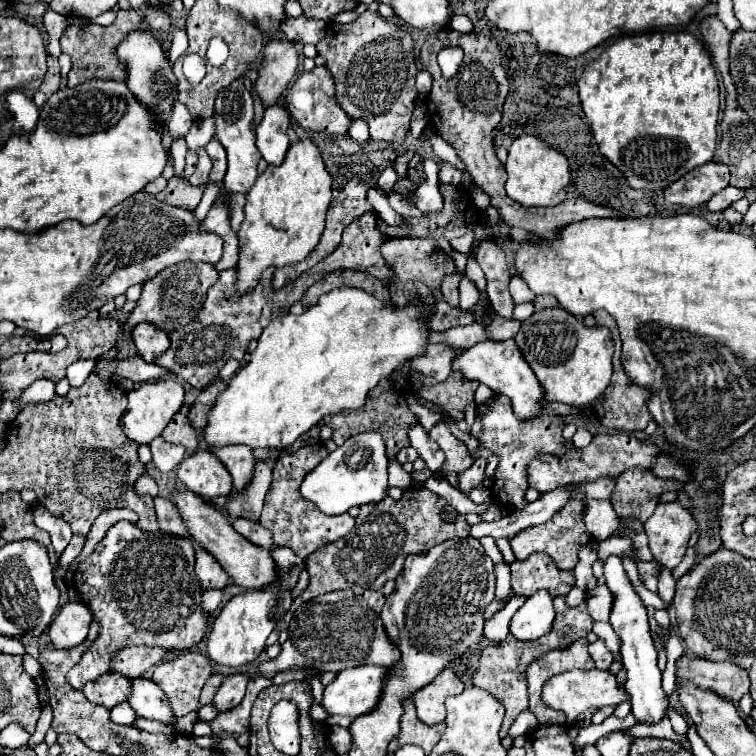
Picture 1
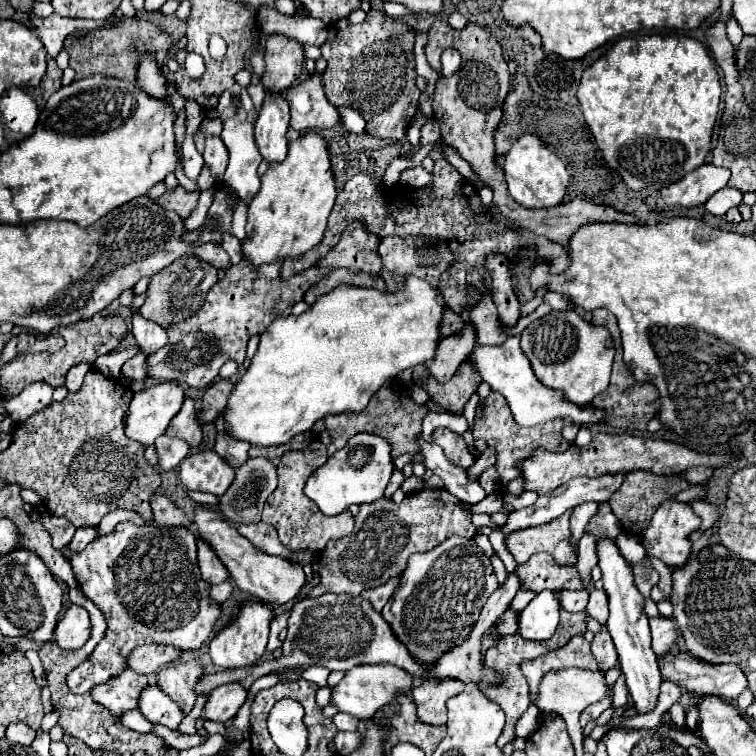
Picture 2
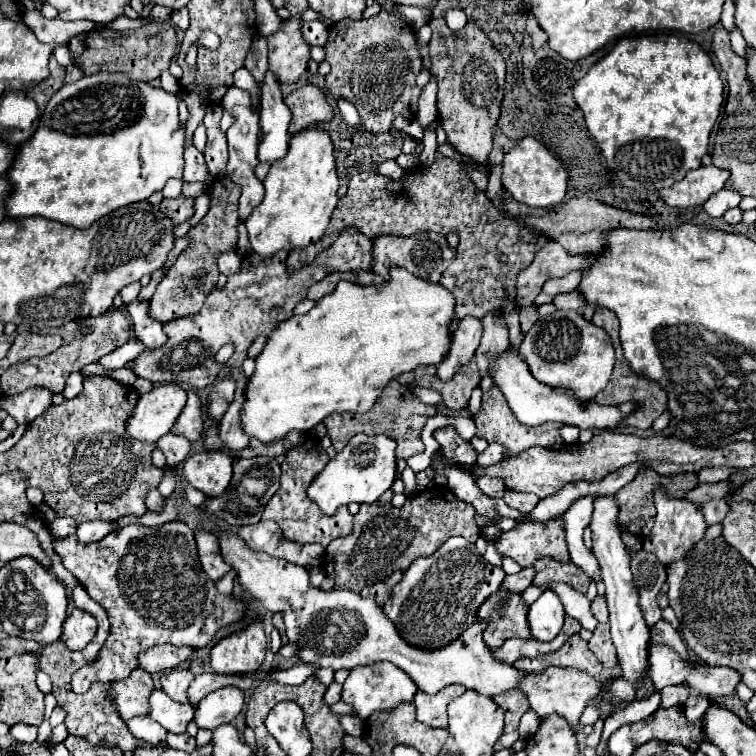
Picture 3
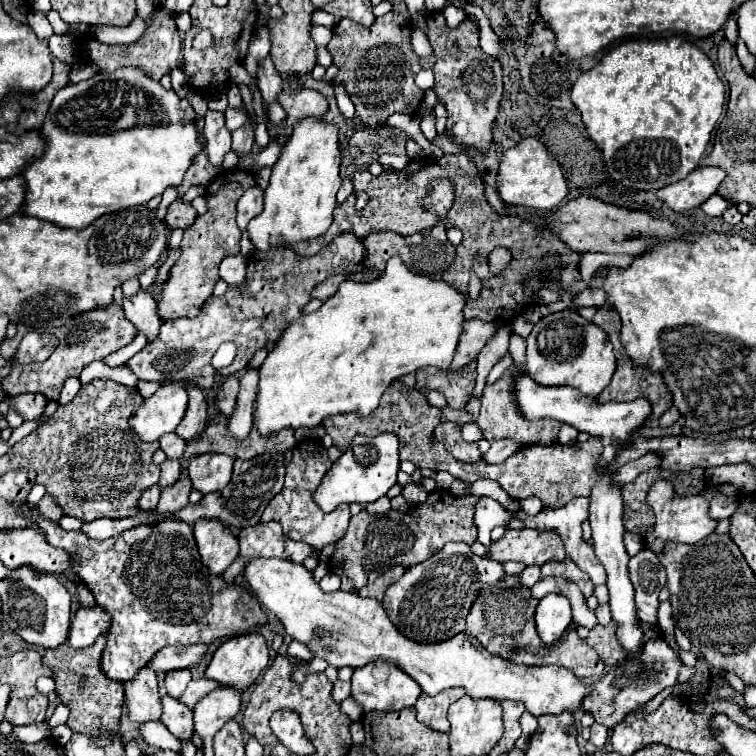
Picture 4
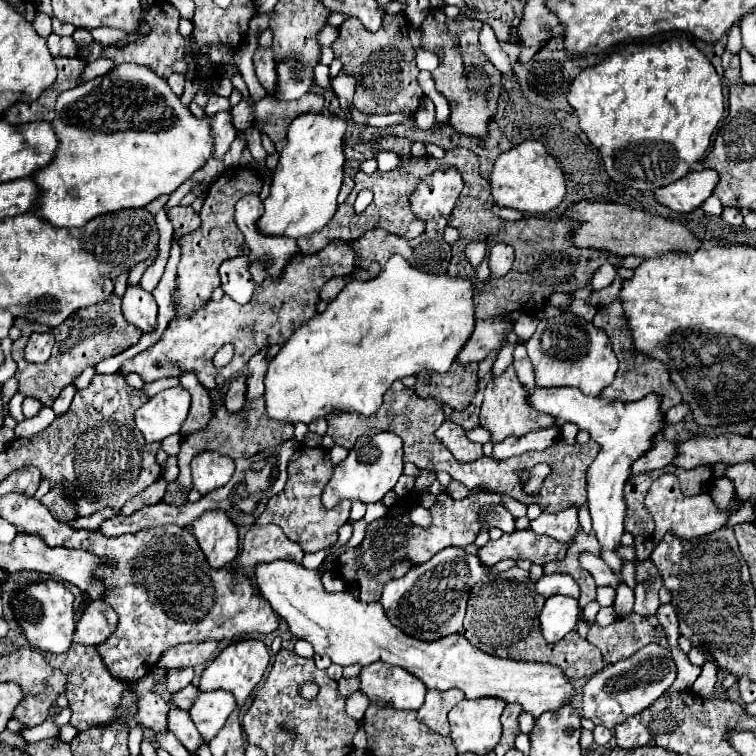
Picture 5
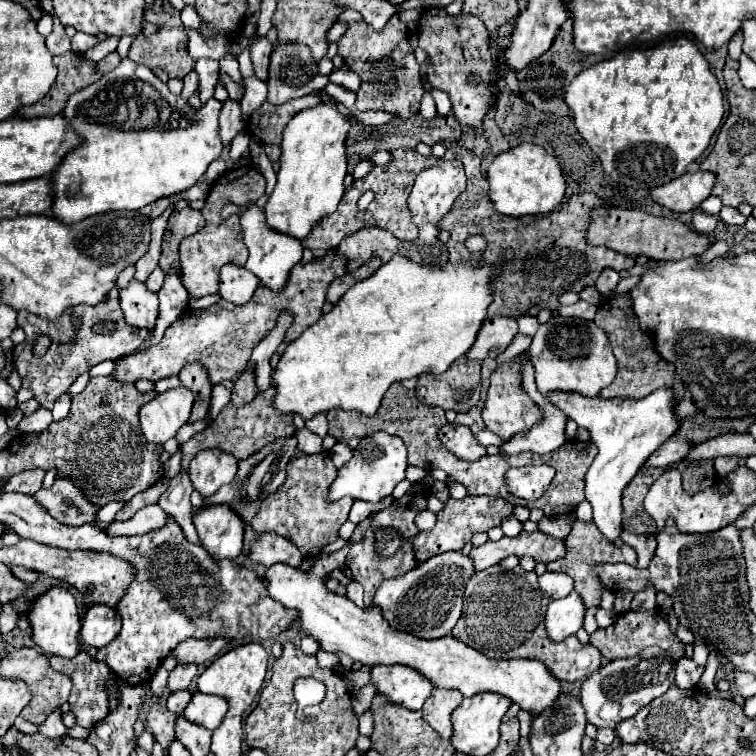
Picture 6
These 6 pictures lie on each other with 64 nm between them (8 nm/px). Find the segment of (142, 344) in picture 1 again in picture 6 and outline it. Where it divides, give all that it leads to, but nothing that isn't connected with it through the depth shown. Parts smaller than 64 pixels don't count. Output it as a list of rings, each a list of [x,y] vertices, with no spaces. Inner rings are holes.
[[[132,280],[128,288],[120,290],[120,306],[126,324],[152,330],[158,316],[158,296],[150,292],[142,282]]]

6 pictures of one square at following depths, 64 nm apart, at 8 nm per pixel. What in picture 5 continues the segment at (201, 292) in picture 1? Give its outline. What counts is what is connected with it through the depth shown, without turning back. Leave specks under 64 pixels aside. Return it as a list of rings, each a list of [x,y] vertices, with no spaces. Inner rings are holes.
[[[228,168],[224,170],[218,180],[210,186],[208,196],[204,198],[204,208],[200,212],[200,228],[194,232],[188,232],[184,238],[180,238],[182,248],[182,260],[178,264],[178,276],[176,276],[176,290],[174,290],[174,312],[178,318],[188,318],[194,312],[198,312],[212,296],[214,288],[218,286],[218,266],[226,258],[234,258],[242,254],[242,242],[244,236],[238,230],[234,222],[232,208],[234,204],[250,194],[260,192],[262,188],[262,176],[258,170],[250,168]]]

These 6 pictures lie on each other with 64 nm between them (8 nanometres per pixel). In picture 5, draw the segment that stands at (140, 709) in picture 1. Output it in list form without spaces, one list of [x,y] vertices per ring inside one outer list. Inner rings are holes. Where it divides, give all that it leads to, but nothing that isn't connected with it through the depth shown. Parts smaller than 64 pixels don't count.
[[[168,702],[170,710],[168,710],[168,730],[190,750],[190,752],[196,752],[196,748],[204,742],[202,736],[198,734],[192,718],[190,718],[190,712],[188,710],[182,710],[178,708],[176,704]]]

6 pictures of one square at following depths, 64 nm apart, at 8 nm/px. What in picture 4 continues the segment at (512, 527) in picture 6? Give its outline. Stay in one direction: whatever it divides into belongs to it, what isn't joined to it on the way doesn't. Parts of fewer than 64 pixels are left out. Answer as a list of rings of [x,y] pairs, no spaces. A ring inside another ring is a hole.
[[[480,496],[474,515],[474,521],[478,528],[477,540],[488,549],[491,545],[491,531],[498,526],[507,528],[511,518],[510,514],[496,500]]]

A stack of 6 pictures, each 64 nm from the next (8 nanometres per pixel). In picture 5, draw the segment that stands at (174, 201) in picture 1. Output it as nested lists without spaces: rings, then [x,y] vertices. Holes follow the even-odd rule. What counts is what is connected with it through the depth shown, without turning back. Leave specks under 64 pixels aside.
[[[174,206],[168,212],[168,220],[174,226],[174,236],[184,236],[186,232],[192,232],[200,226],[200,218],[198,212],[194,212],[192,206]]]

